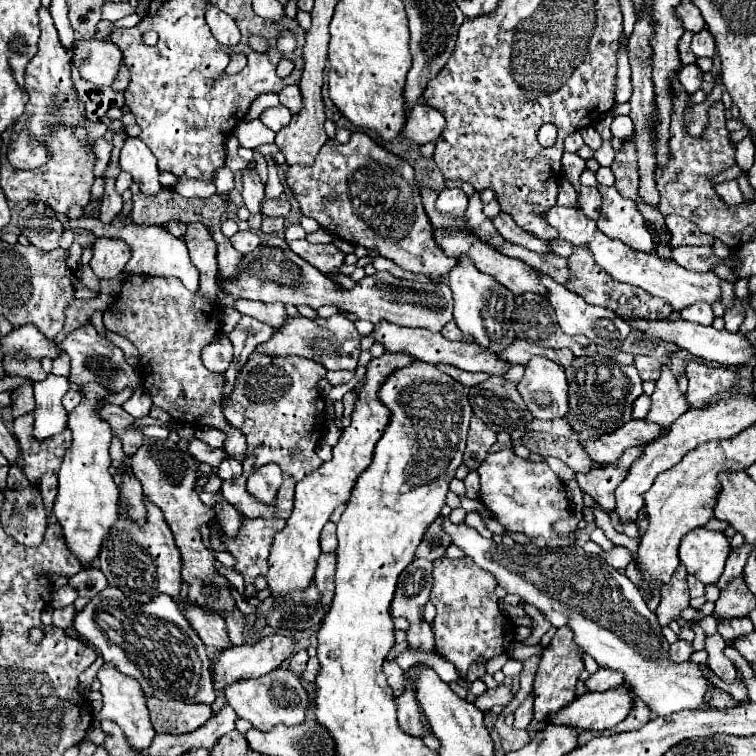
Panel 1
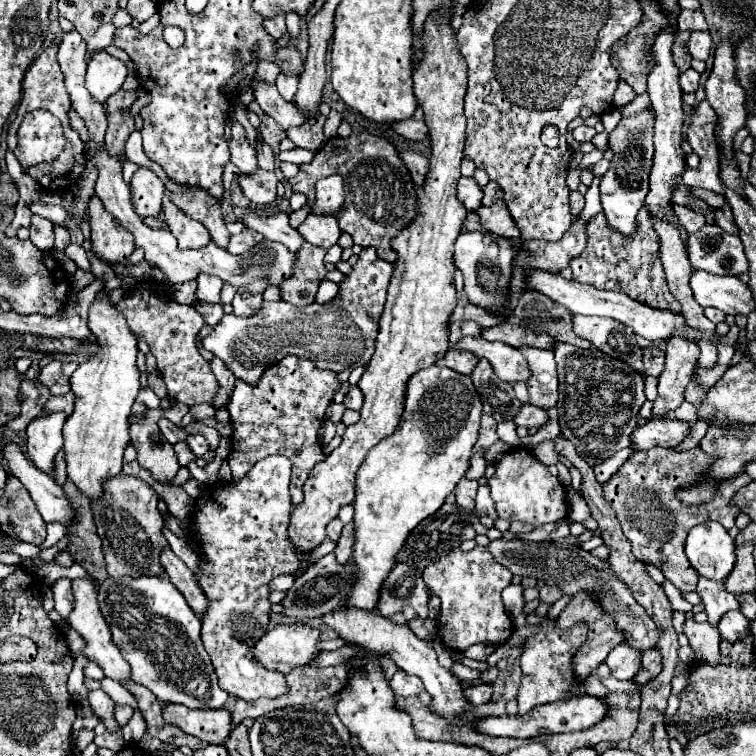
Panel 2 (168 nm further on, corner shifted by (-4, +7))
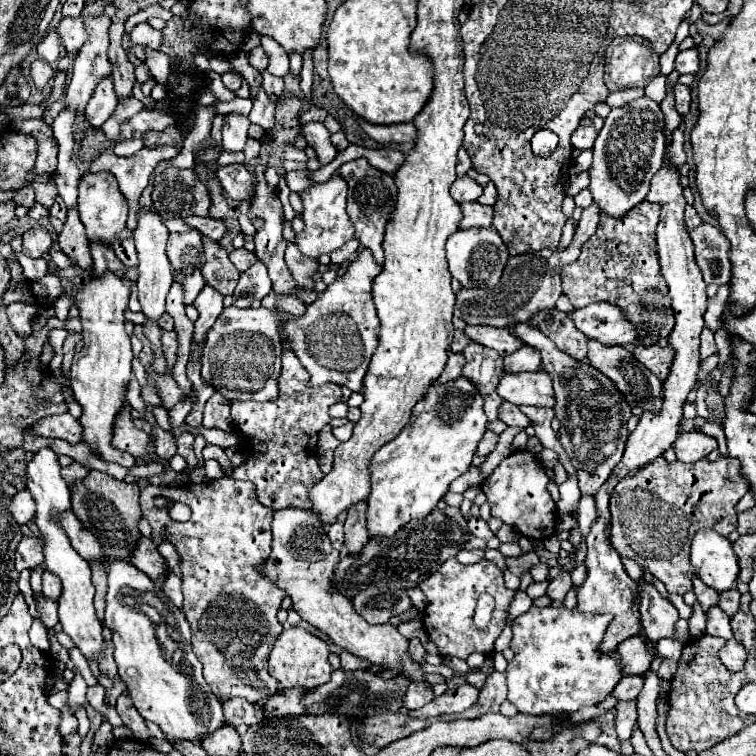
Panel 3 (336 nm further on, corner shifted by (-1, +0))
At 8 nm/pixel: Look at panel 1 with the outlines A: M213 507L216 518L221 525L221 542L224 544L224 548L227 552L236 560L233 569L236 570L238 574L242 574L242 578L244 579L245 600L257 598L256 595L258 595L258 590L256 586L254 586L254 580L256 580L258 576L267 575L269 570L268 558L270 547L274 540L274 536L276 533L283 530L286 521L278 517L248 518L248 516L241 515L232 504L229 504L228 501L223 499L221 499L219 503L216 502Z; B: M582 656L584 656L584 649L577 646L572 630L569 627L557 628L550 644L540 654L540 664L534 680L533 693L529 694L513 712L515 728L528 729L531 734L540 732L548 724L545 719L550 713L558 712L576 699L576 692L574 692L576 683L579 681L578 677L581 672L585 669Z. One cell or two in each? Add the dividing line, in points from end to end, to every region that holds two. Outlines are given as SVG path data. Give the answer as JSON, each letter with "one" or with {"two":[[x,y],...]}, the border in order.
{"A":{"two":[[242,515],[238,532],[235,535],[222,534]]},"B":{"two":[[533,692],[533,717],[528,725],[528,729]]}}

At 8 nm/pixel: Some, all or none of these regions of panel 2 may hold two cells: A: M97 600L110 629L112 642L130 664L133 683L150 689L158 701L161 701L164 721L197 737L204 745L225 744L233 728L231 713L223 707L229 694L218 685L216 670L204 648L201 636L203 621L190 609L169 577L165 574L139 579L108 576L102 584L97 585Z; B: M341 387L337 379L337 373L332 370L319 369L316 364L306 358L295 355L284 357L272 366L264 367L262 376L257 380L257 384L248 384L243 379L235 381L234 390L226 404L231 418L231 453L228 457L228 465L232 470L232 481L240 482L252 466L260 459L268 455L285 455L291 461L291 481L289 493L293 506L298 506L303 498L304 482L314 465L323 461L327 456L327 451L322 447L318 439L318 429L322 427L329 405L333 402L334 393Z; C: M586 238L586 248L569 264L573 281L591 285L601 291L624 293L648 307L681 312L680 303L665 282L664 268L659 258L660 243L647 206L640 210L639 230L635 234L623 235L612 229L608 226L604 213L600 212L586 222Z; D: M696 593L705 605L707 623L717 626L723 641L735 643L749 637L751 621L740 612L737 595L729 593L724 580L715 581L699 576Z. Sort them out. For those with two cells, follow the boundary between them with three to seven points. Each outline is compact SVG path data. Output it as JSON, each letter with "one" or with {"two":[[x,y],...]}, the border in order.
{"A":{"two":[[163,704],[166,702],[177,702],[190,708],[222,707]]},"B":"one","C":"one","D":{"two":[[739,611],[730,610],[717,623],[717,626]]}}

